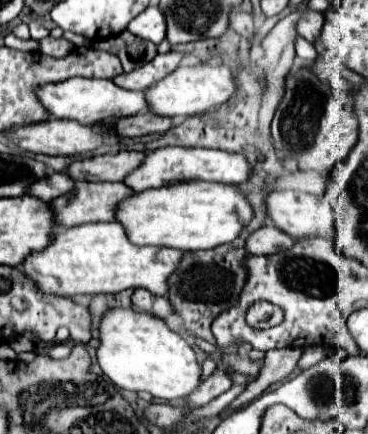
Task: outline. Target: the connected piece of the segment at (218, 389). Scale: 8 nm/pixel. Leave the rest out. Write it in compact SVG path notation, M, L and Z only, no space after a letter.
M215 369L215 371L203 381L203 385L197 389L197 393L193 393L193 395L187 399L187 403L189 403L191 407L201 407L201 405L209 403L211 399L219 397L221 393L225 393L231 385L233 385L233 383L231 383L229 373L227 373L225 369Z

